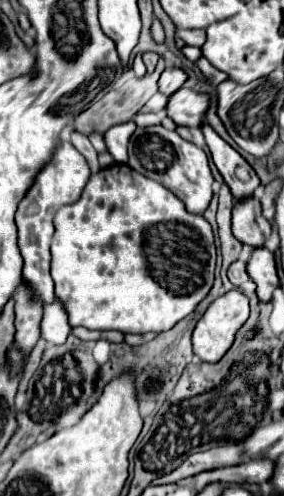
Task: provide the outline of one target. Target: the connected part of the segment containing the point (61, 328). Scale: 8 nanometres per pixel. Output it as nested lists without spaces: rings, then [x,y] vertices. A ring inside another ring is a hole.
[[[54,301],[50,305],[44,305],[44,319],[42,319],[42,337],[50,345],[62,345],[66,337],[70,335],[68,315],[60,301]]]

